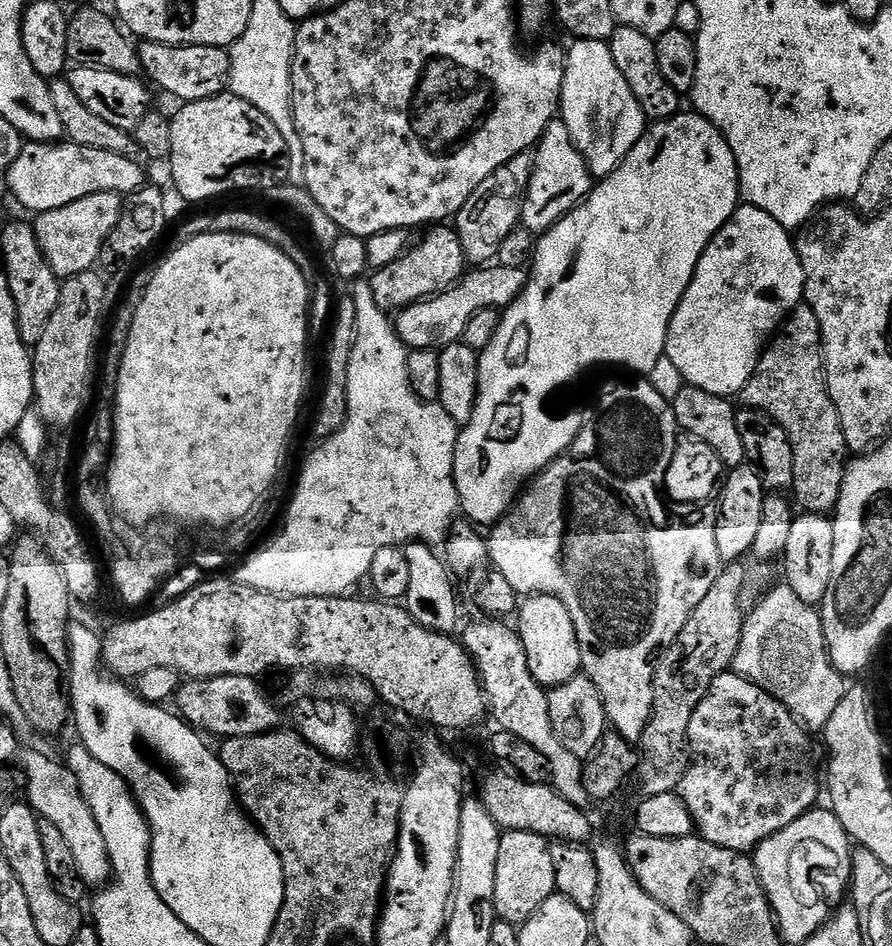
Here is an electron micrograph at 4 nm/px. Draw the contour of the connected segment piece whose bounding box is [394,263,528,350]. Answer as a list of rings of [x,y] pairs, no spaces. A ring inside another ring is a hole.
[[[499,263],[495,266],[473,267],[467,274],[461,276],[457,284],[447,288],[445,292],[414,302],[395,313],[394,323],[398,338],[409,350],[413,348],[436,350],[446,344],[455,344],[463,337],[467,323],[470,322],[470,318],[474,318],[474,314],[478,314],[478,310],[507,308],[520,296],[527,281],[528,272],[524,268],[502,266]]]

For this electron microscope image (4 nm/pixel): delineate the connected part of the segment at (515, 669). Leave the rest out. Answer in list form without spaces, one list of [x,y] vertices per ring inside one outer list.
[[[480,618],[477,624],[463,629],[462,643],[476,664],[476,673],[480,675],[480,683],[484,685],[484,698],[488,701],[488,712],[500,725],[499,731],[518,734],[522,742],[530,742],[542,758],[548,763],[550,783],[566,802],[576,808],[587,809],[589,796],[583,785],[583,767],[581,757],[570,754],[562,742],[558,742],[558,734],[554,734],[554,726],[550,726],[550,706],[548,693],[530,674],[530,666],[526,662],[526,650],[520,641],[520,633],[511,623],[500,618]]]

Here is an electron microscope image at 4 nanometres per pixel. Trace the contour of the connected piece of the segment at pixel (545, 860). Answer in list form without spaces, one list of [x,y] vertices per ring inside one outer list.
[[[526,830],[517,832],[504,832],[498,846],[498,871],[494,874],[494,906],[499,919],[517,926],[523,926],[546,902],[546,898],[557,895],[554,882],[554,858],[550,854],[552,844],[548,837],[530,834]]]

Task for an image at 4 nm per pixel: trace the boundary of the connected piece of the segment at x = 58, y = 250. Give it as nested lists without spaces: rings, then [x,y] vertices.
[[[99,192],[90,194],[90,198],[78,198],[78,202],[70,202],[66,206],[58,206],[58,210],[46,210],[35,217],[34,227],[38,234],[38,246],[42,246],[42,254],[46,254],[46,262],[61,278],[77,276],[83,272],[91,272],[101,263],[104,246],[108,243],[114,226],[118,226],[120,215],[124,213],[124,200],[119,192]]]

